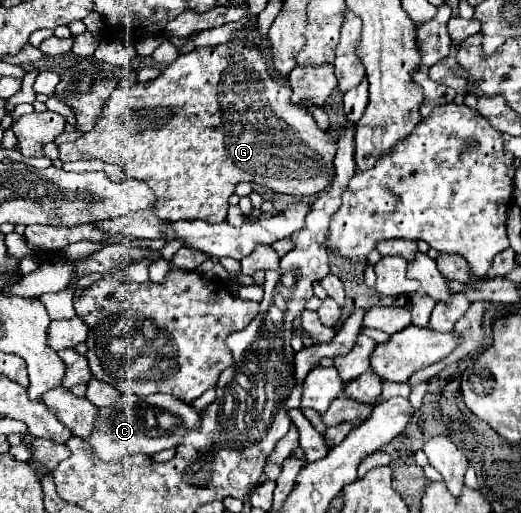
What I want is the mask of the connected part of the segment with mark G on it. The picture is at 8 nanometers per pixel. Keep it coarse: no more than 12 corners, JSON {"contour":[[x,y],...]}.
{"contour":[[262,47],[114,89],[60,161],[142,179],[162,219],[226,221],[240,181],[328,189],[336,137]]}

